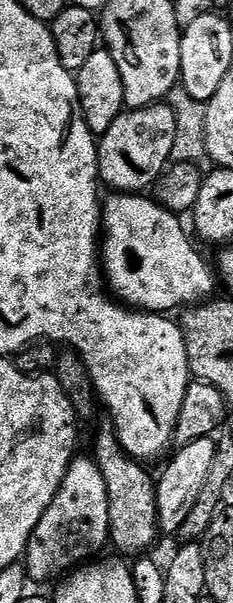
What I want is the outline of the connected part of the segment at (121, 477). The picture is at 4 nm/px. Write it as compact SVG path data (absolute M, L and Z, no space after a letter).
M104 416L99 419L96 430L96 454L94 461L100 467L106 480L106 496L108 497L108 536L111 545L121 550L119 553L144 556L161 537L158 520L158 500L156 499L156 482L143 470L141 463L129 456L122 448L116 435L116 426L112 419Z

